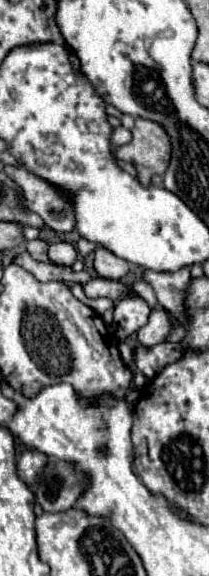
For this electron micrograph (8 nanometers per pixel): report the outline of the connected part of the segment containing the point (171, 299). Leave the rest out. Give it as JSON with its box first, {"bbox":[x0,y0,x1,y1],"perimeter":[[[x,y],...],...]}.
{"bbox":[144,267,192,325],"perimeter":[[[184,267],[176,273],[156,273],[156,271],[144,271],[144,279],[152,283],[154,293],[158,297],[158,303],[180,323],[188,325],[190,315],[184,315],[184,291],[188,289],[188,283],[192,283],[190,269]]]}

